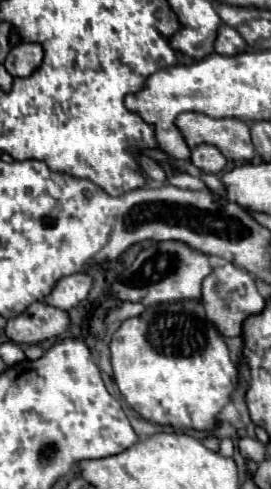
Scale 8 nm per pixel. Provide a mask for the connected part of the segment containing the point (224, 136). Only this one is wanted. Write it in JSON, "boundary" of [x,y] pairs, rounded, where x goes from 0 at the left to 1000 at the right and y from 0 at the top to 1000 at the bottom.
{"boundary":[[[727,229],[661,233],[646,258],[668,266],[697,303],[779,294],[845,327],[926,327],[941,303],[919,278],[919,258],[875,241],[771,241]]]}

